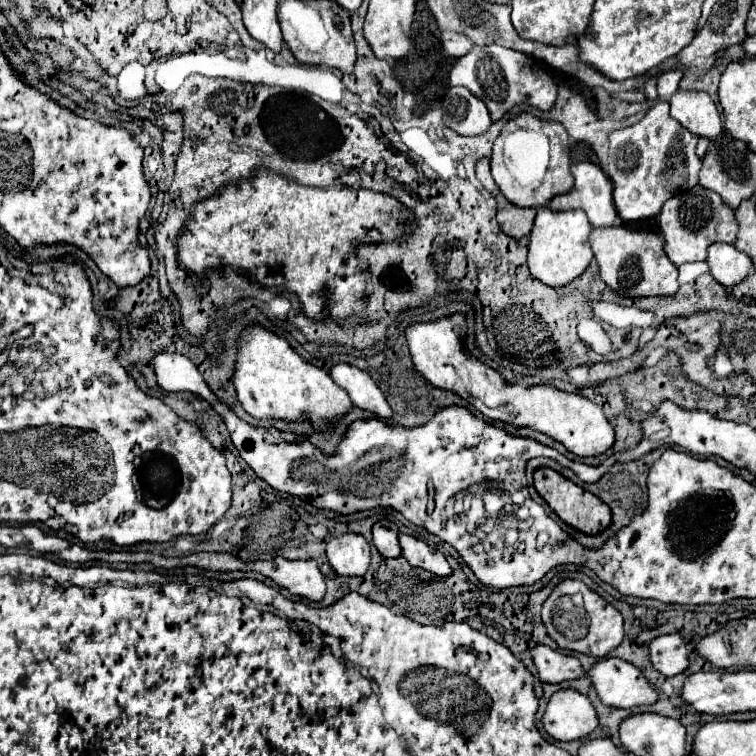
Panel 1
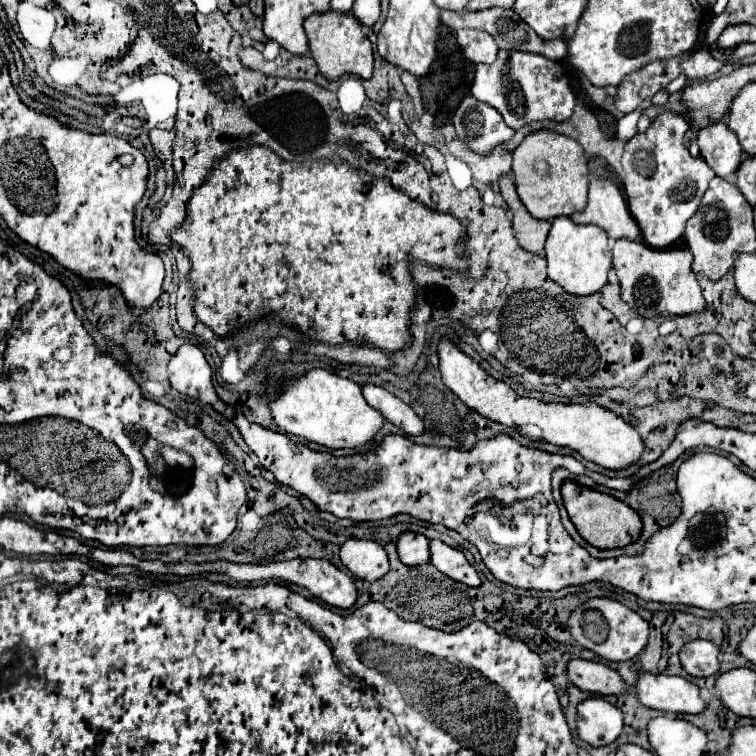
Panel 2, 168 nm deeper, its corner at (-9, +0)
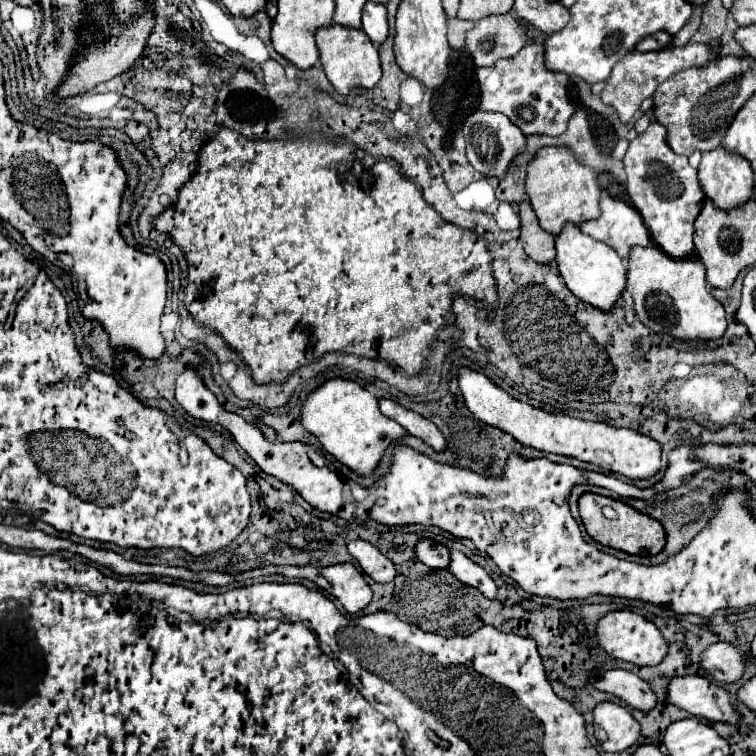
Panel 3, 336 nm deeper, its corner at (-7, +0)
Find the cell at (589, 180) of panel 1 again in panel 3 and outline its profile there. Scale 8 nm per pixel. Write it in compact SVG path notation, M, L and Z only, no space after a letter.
M602 192L600 206L602 206L600 218L594 222L584 222L580 226L584 234L590 234L594 240L606 242L624 260L628 260L630 250L634 246L652 244L650 232L636 208L628 206L622 200L612 198L608 192Z

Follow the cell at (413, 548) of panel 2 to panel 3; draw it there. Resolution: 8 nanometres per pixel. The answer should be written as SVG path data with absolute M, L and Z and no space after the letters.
M428 538L418 542L416 558L430 568L448 568L450 566L450 550Z

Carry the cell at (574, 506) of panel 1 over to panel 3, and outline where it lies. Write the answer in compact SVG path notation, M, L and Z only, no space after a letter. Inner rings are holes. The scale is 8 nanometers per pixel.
M584 494L580 498L580 516L582 516L582 522L588 530L588 534L596 542L616 548L616 550L622 550L622 552L628 552L628 554L656 556L658 552L662 552L662 548L666 544L666 532L658 520L654 520L654 518L634 510L626 502L620 502L614 498L606 498L606 496L598 496L598 494ZM604 508L614 508L616 518L606 518Z

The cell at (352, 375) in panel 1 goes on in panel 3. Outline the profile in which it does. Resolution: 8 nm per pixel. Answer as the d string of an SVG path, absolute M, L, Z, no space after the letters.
M386 398L380 400L380 410L382 410L388 418L392 418L392 420L396 420L400 426L404 426L412 436L422 438L426 444L430 444L436 452L438 452L438 450L446 450L446 438L444 438L444 434L442 434L442 432L436 428L436 424L430 422L428 418L424 418L424 416L412 412L412 410L406 410L406 408L402 408L400 404L396 404L396 402L392 402L392 400L386 400Z

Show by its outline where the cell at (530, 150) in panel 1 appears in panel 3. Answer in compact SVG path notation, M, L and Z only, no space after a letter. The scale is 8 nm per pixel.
M542 148L536 158L528 164L526 176L526 192L532 202L532 208L540 220L540 226L558 236L564 224L572 222L576 226L596 220L600 216L600 192L596 172L582 166L574 160L574 154L566 148Z

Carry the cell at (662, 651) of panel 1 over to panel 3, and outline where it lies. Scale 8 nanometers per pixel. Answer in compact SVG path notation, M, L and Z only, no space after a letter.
M718 642L718 644L712 644L702 654L702 666L716 682L726 684L742 678L746 670L746 660L744 660L744 654L734 644Z

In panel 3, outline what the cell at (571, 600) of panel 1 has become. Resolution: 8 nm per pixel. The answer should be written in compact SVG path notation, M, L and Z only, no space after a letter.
M620 610L620 612L610 612L606 614L596 628L598 634L598 644L612 656L624 662L632 662L636 666L658 666L666 654L668 654L668 642L662 636L662 632L646 618L640 614Z

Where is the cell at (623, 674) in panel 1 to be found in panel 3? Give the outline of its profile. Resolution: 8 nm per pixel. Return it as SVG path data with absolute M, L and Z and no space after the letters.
M676 676L668 686L668 702L710 722L738 724L742 714L734 708L730 694L706 676Z

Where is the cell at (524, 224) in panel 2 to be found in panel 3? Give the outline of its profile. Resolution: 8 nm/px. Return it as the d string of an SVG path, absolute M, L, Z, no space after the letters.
M528 200L520 204L520 240L524 244L526 254L536 260L538 264L550 264L556 258L554 236L544 232L538 224L538 218Z

